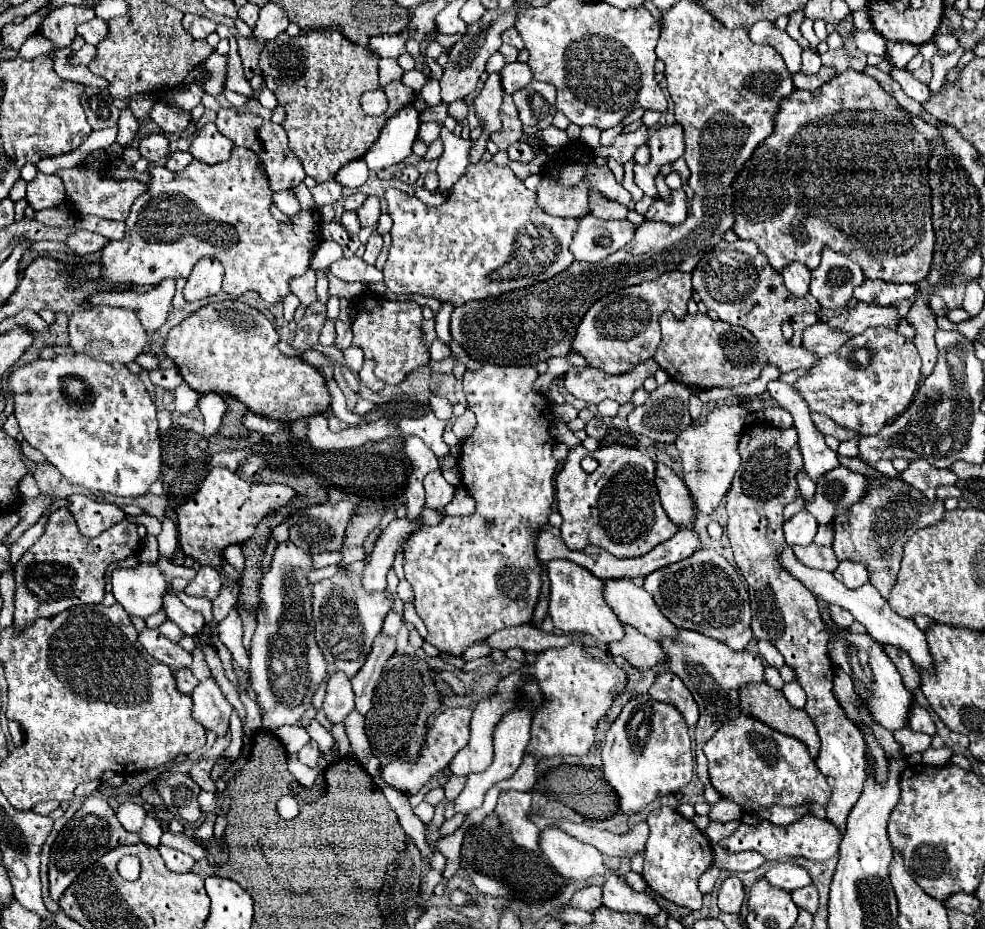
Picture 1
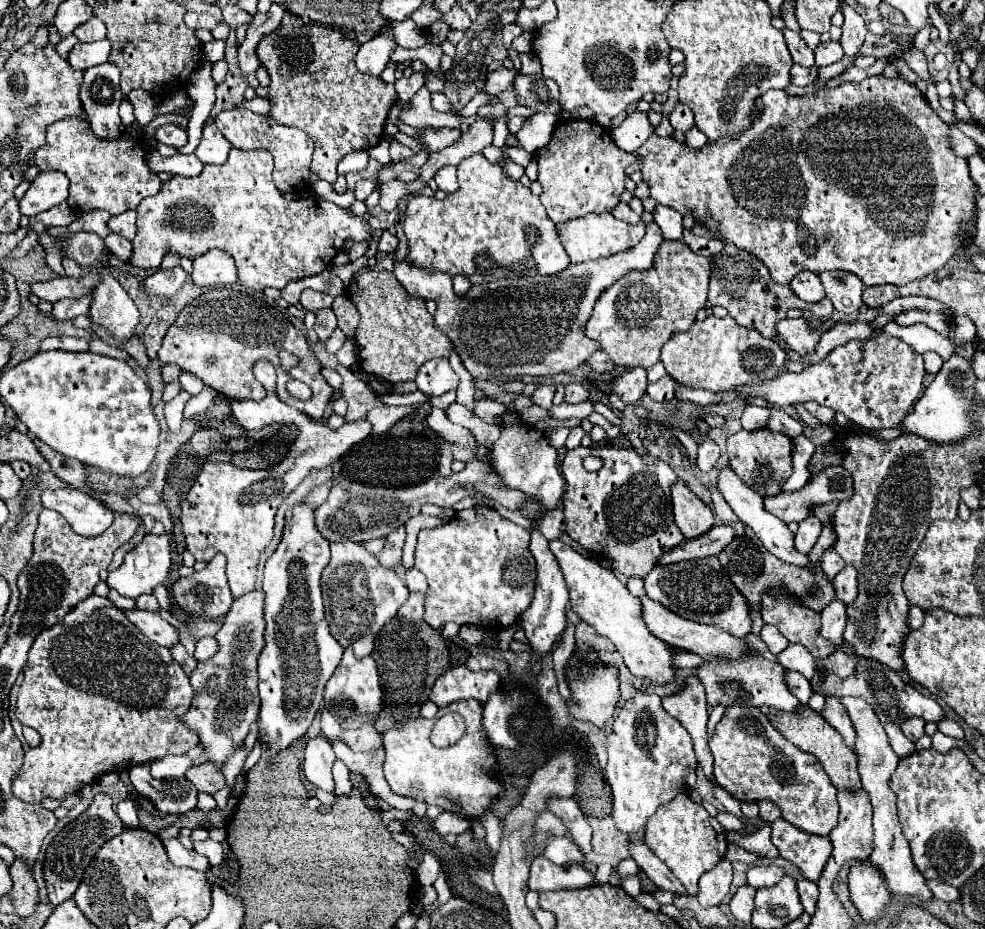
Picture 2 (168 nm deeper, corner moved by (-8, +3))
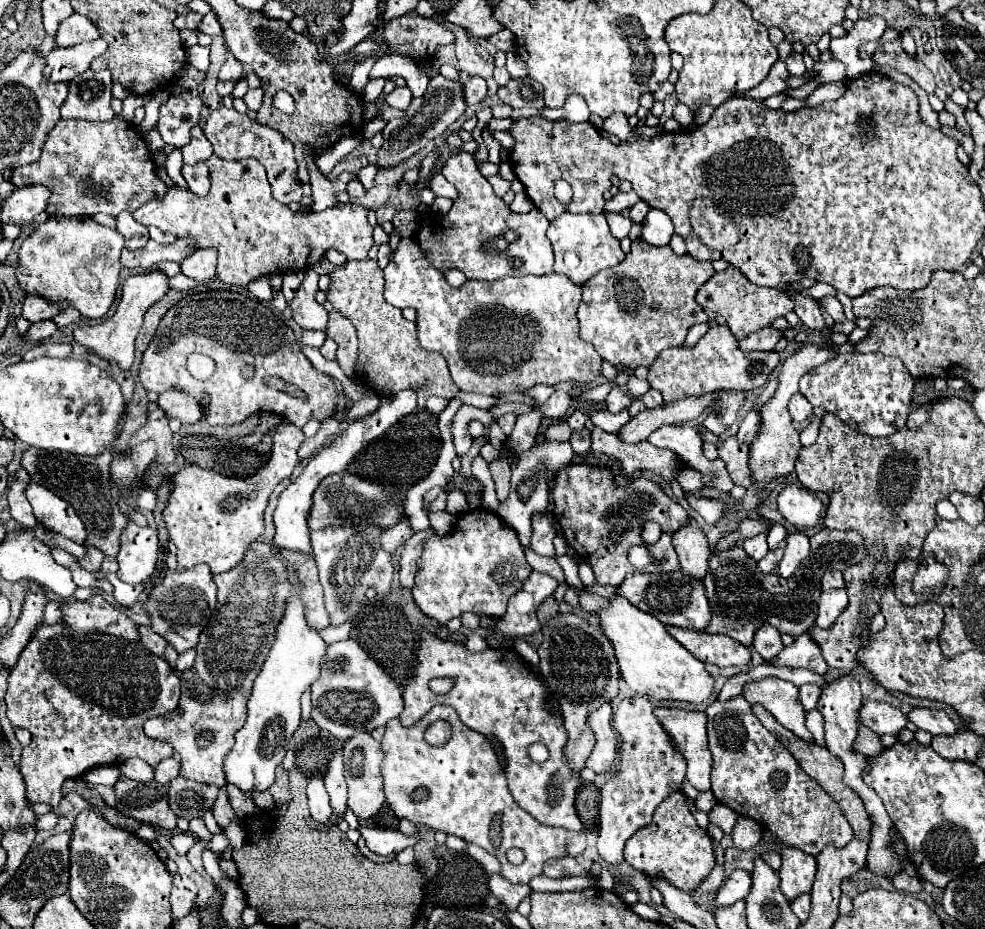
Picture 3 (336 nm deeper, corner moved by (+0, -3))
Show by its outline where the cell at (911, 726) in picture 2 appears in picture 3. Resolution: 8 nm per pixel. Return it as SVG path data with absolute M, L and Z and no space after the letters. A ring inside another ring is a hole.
M863 701L859 709L859 723L869 727L877 735L883 735L883 733L897 735L907 725L907 717L903 715L901 709L889 703Z

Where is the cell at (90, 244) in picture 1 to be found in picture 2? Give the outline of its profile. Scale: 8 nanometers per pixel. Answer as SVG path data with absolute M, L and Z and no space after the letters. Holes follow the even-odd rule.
M109 233L105 237L105 247L121 261L129 259L129 255L131 255L131 241L127 241L125 237L119 237L115 233Z

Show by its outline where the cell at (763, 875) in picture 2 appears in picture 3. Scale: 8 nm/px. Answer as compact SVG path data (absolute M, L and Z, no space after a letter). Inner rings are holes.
M733 871L725 881L723 885L719 887L713 903L711 903L711 913L715 909L723 909L723 907L729 907L733 905L735 901L747 897L751 891L751 875L747 871Z

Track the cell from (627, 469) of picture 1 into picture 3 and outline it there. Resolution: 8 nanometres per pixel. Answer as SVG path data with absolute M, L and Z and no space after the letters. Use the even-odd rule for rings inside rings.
M567 465L557 473L555 487L553 487L553 499L559 505L557 513L563 513L563 517L555 515L559 523L573 525L573 527L561 527L565 541L593 567L599 583L617 587L625 579L627 573L635 571L633 565L629 565L627 555L631 547L647 545L641 539L641 525L649 519L663 525L663 537L659 539L659 543L647 545L649 553L659 563L659 565L649 565L647 571L673 573L681 569L671 537L675 531L679 531L681 527L689 523L689 515L681 505L671 501L653 481L641 477L637 481L631 481L629 487L619 489L613 485L613 473L605 467ZM563 507L567 511L563 511ZM565 515L571 515L571 517L565 517Z

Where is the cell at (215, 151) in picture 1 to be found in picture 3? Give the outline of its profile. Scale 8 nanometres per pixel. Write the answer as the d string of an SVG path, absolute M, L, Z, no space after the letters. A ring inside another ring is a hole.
M201 127L191 129L191 141L185 147L181 147L181 153L183 153L183 163L187 163L187 165L195 165L213 155L213 147L205 139Z

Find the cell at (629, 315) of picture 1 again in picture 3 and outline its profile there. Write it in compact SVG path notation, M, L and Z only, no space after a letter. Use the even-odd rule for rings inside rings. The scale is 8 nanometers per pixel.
M643 239L633 241L631 251L619 265L607 271L599 271L599 275L593 275L587 283L581 285L583 299L577 311L579 337L591 343L597 349L597 353L615 367L619 365L627 369L635 369L639 365L649 367L655 361L655 355L659 355L665 347L683 345L689 327L709 321L705 309L697 305L695 293L705 281L711 279L713 273L715 269L709 261L697 261L691 255L679 257L671 251L669 245L653 247L649 243L643 243Z

